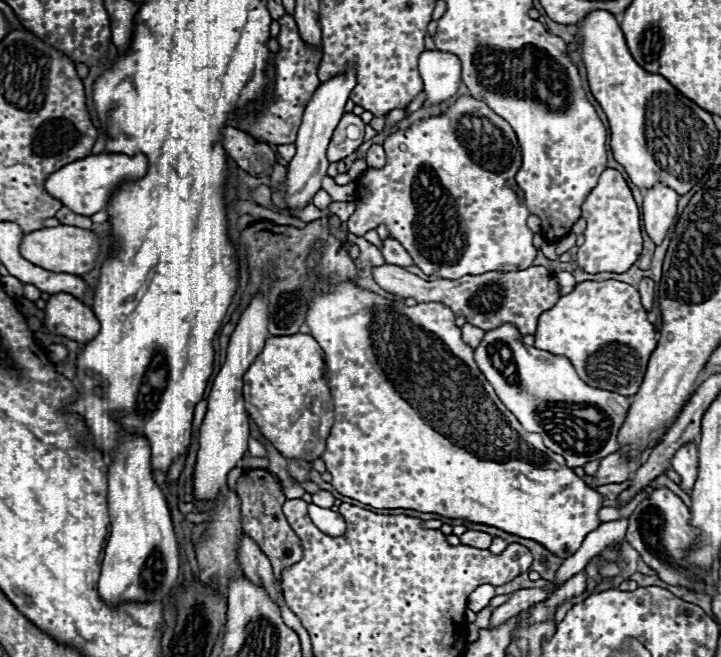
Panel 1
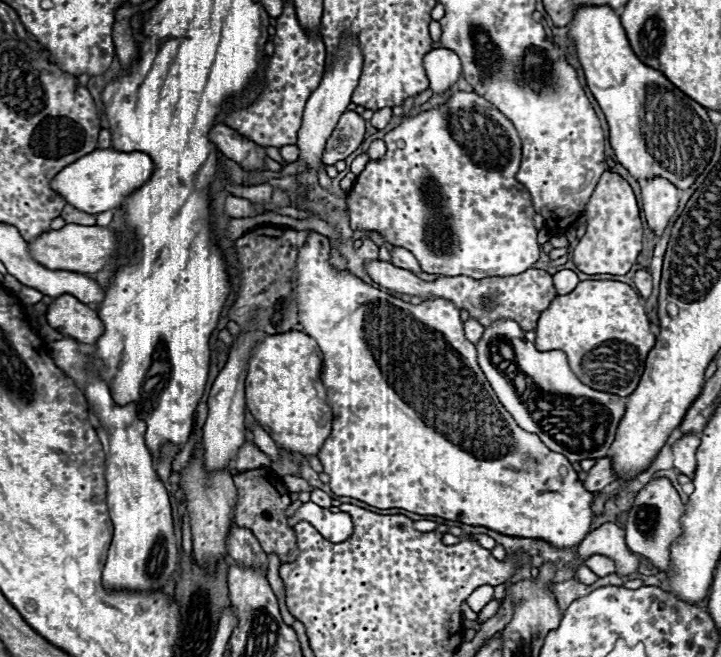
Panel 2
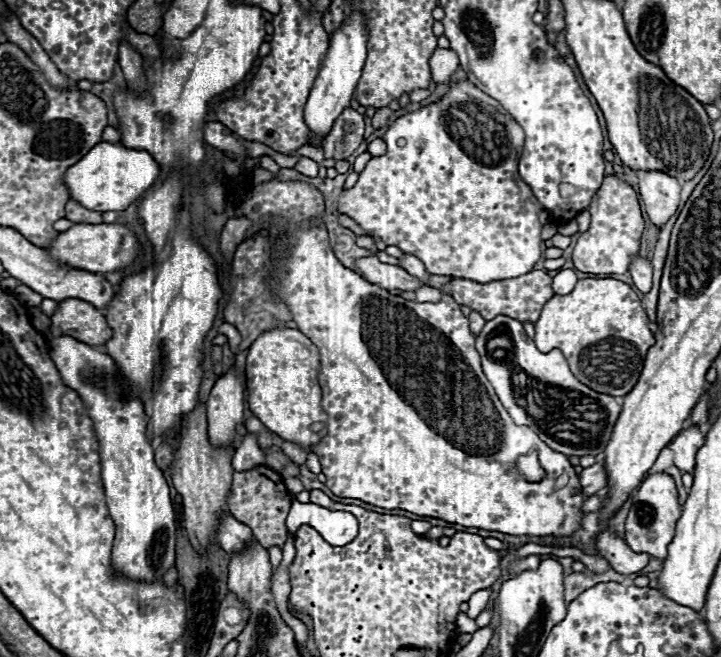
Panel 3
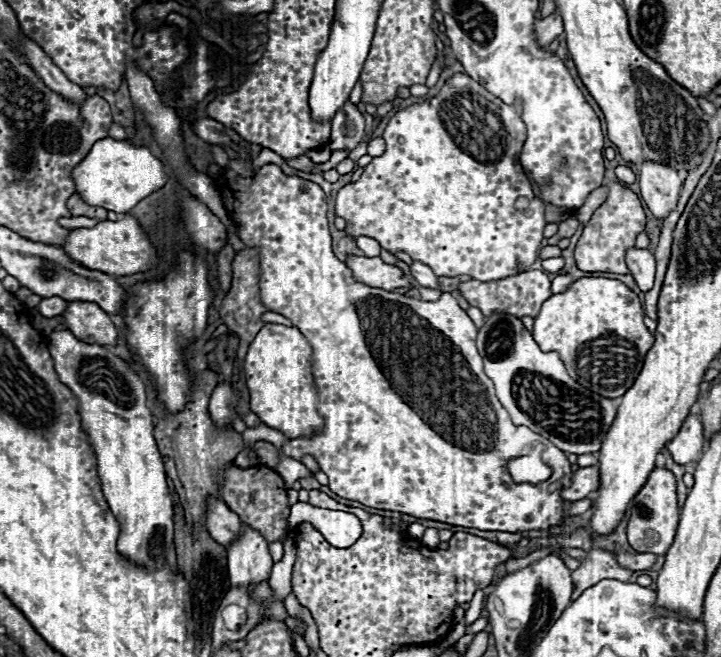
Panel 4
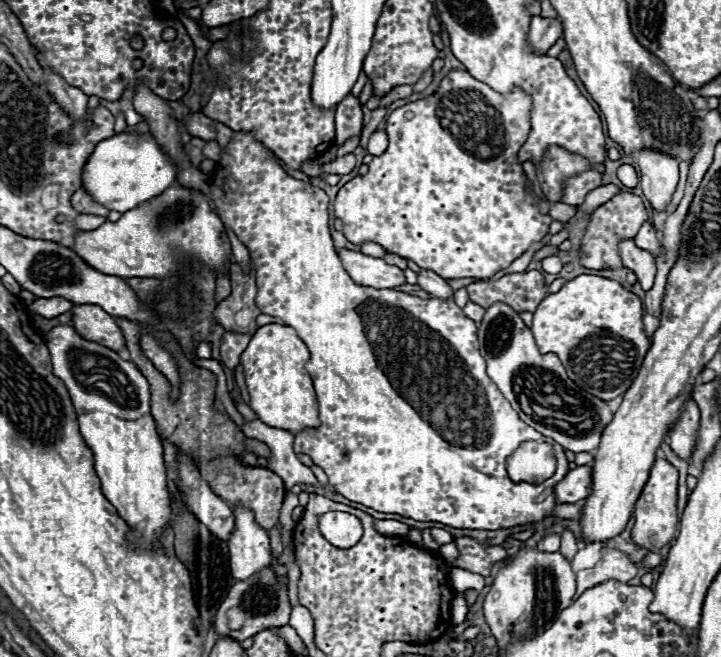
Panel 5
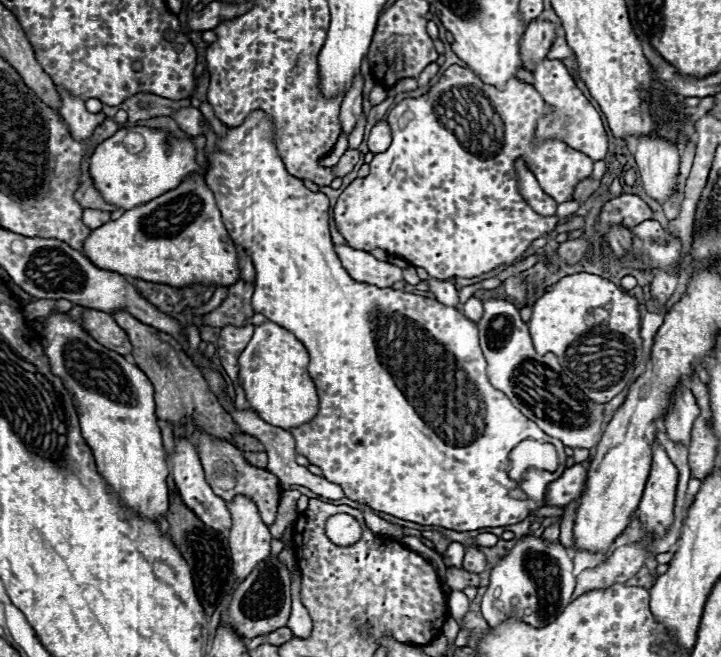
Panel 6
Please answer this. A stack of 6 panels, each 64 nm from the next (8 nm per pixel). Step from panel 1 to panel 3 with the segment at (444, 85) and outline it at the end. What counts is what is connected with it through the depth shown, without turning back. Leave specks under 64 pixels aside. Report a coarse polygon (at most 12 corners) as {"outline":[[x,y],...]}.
{"outline":[[437,47],[430,56],[436,84],[450,82],[458,58],[448,48]]}

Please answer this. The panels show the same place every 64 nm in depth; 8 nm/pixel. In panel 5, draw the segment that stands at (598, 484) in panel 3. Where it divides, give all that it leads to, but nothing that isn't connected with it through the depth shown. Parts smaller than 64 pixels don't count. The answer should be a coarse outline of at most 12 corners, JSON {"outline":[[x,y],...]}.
{"outline":[[576,466],[554,486],[558,504],[590,494],[590,466]]}

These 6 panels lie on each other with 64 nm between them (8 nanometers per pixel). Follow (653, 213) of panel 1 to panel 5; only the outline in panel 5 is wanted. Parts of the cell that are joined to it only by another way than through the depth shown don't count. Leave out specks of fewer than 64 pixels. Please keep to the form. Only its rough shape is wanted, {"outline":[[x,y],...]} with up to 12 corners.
{"outline":[[654,148],[636,156],[644,196],[664,210],[678,160]]}

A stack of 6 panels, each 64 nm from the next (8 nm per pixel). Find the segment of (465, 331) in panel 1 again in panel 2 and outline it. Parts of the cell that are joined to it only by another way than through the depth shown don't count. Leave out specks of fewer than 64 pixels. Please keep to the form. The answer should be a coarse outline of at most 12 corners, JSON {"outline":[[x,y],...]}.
{"outline":[[466,320],[466,338],[478,342],[484,326],[474,320]]}

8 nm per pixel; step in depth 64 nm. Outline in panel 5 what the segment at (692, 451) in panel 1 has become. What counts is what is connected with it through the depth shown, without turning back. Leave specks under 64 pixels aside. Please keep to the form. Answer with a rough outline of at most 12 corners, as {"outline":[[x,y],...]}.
{"outline":[[692,398],[668,432],[672,450],[688,460],[694,450],[700,410]]}

